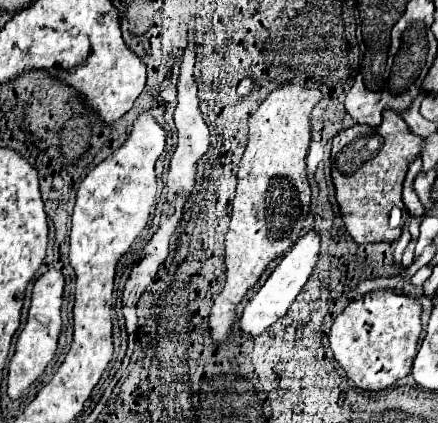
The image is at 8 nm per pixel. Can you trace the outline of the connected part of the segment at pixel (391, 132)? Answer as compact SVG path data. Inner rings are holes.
M384 110L382 124L376 128L354 124L334 136L330 174L336 188L340 216L354 242L394 242L400 238L402 228L390 228L388 216L392 208L406 210L402 202L402 184L410 162L420 156L420 152L422 138L410 134L406 122L394 110Z

